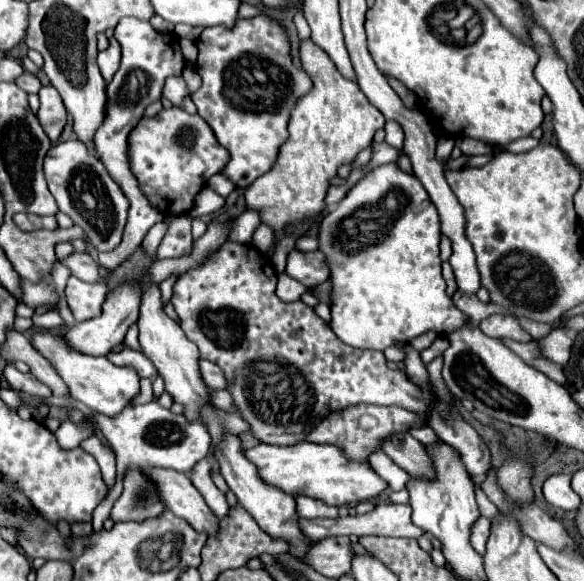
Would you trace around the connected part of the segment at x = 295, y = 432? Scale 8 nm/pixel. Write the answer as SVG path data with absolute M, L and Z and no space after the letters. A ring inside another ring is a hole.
M228 241L218 253L214 253L206 263L204 267L200 269L194 269L194 271L188 271L184 275L178 277L178 281L174 283L174 293L172 293L172 305L178 313L178 317L182 319L182 331L186 333L186 337L196 343L196 347L200 349L200 359L208 359L208 361L214 361L218 367L222 367L222 371L226 373L226 379L228 379L228 391L232 393L238 409L240 409L240 415L250 423L252 427L252 433L264 441L264 443L272 443L272 445L294 445L294 443L300 443L306 439L306 435L312 431L314 425L318 425L328 413L332 411L338 411L338 409L344 409L348 405L358 405L358 403L372 403L372 405L396 405L396 407L402 407L402 409L408 409L412 413L416 413L426 425L428 425L428 417L430 413L438 407L438 405L446 405L450 409L456 407L456 401L454 397L450 395L448 387L444 387L444 379L440 375L442 371L442 355L438 355L434 361L428 363L428 385L426 387L420 387L416 383L412 383L408 379L408 375L404 371L396 371L396 369L390 369L386 365L386 357L384 353L380 351L364 351L364 349L356 349L356 347L350 347L346 343L342 343L336 333L332 331L332 327L324 321L320 321L320 317L314 313L312 307L304 305L302 301L294 301L294 303L284 303L278 299L276 295L276 271L272 267L272 261L260 253L256 247L252 245L242 245L242 243L232 243Z

